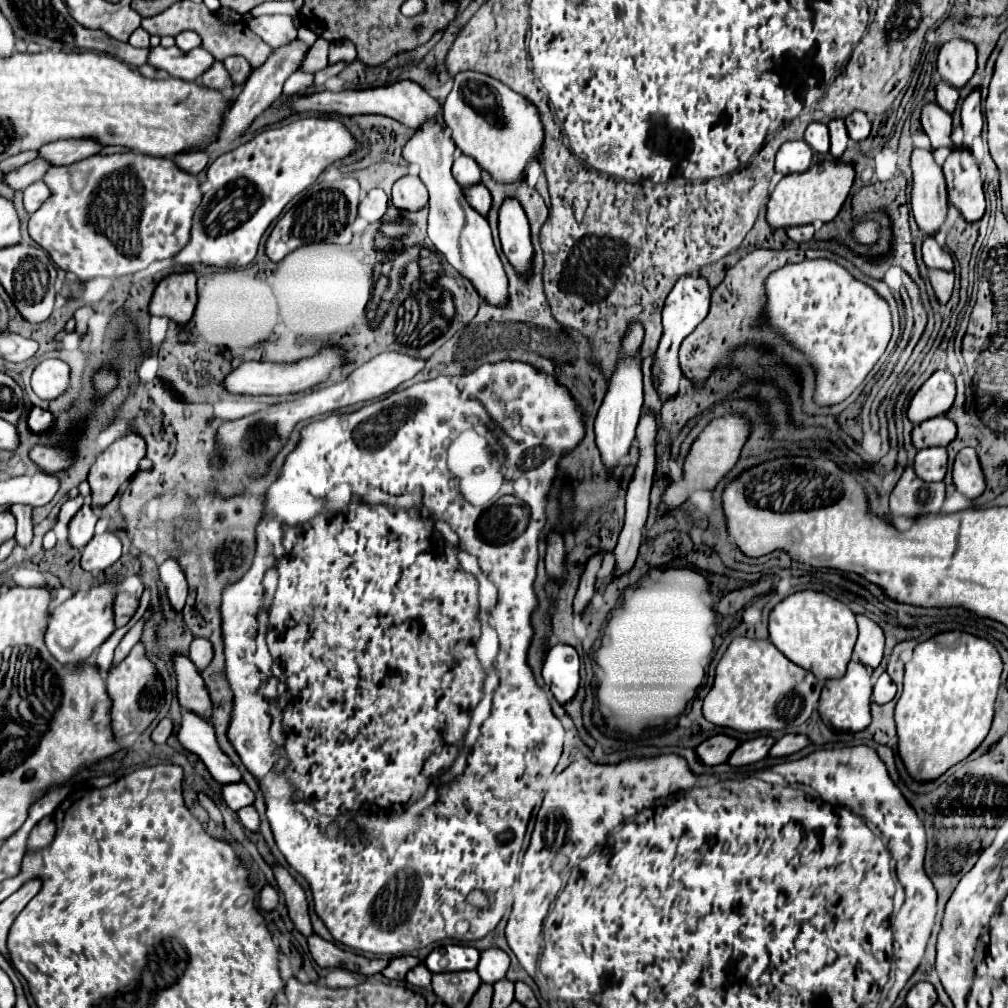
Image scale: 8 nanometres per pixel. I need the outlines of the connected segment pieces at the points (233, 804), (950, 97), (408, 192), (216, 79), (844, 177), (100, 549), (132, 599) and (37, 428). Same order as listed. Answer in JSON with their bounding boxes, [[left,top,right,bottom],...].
[[222,782,254,810],[936,82,958,112],[394,176,428,210],[196,62,232,90],[766,160,854,230],[82,532,122,572],[114,592,138,628],[28,408,56,434]]

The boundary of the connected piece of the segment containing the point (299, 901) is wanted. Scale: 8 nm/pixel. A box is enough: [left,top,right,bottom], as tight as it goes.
[274,868,312,936]

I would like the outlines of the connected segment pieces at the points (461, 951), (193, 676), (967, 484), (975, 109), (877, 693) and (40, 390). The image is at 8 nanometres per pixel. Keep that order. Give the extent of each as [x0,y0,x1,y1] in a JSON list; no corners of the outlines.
[[424,944,480,974],[172,652,210,716],[952,448,984,498],[962,90,982,148],[872,672,896,704],[32,360,70,400]]

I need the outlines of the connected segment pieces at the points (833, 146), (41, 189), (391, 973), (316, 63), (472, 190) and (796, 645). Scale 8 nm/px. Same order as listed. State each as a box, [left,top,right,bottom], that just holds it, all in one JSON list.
[[828,120,848,158],[24,180,50,214],[382,956,420,980],[300,38,328,74],[464,184,492,218],[768,590,858,682]]

